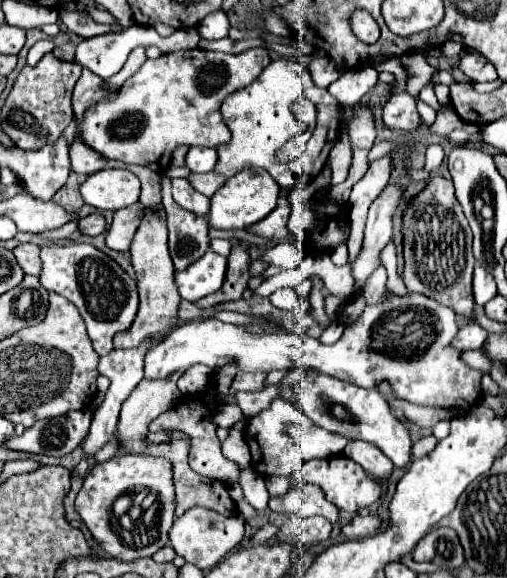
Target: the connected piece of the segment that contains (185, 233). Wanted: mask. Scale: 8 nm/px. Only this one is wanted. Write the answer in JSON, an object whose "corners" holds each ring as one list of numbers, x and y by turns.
{"corners":[[163,177,163,207,169,227,169,251,177,271,203,257,209,249,209,219,207,215,191,213,179,207,171,197,171,179]]}

